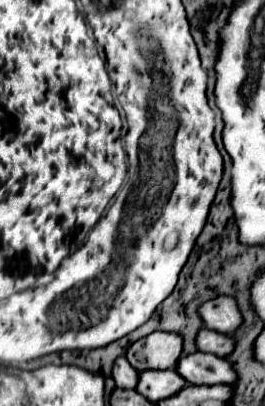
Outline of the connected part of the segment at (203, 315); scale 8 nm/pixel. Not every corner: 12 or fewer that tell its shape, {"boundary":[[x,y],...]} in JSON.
{"boundary":[[217,296],[197,314],[205,328],[229,334],[241,324],[235,298]]}

